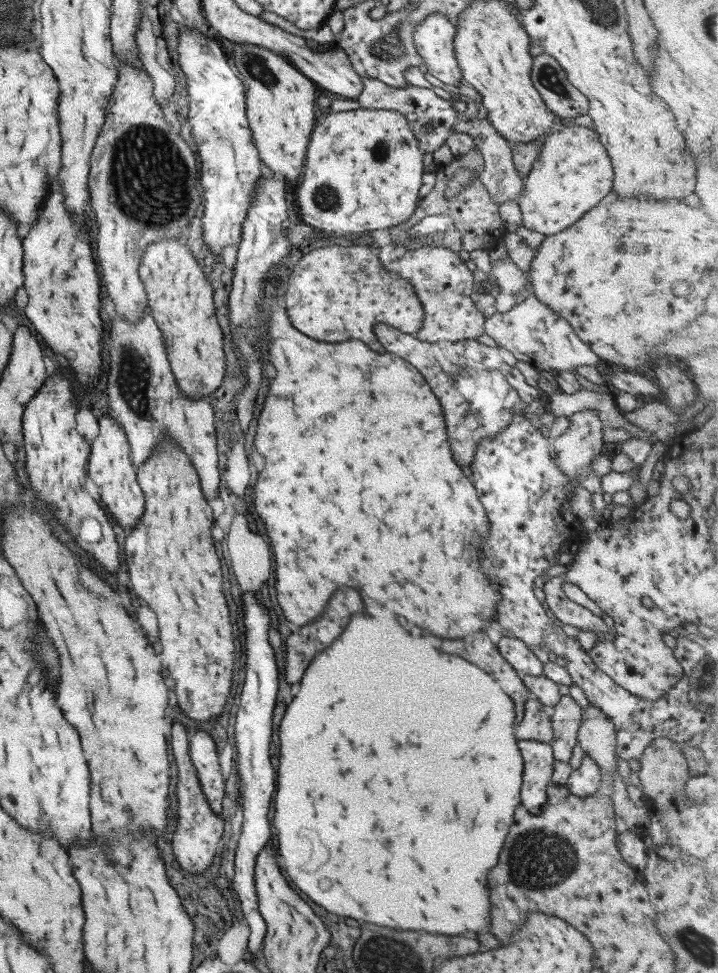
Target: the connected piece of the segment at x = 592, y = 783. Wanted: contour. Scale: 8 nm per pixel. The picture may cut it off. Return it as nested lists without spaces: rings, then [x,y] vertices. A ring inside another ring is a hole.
[[[585,754],[580,767],[572,769],[567,780],[567,787],[572,794],[586,798],[592,796],[600,788],[601,780],[600,766]]]

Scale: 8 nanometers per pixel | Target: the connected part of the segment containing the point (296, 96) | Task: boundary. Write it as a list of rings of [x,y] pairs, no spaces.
[[[230,41],[230,52],[229,55],[226,55],[227,61],[233,67],[234,71],[242,78],[245,82],[246,87],[246,111],[247,119],[249,122],[250,130],[252,131],[252,141],[254,146],[258,151],[260,160],[266,168],[268,168],[274,175],[279,176],[280,178],[287,178],[290,182],[299,182],[301,179],[300,174],[303,174],[304,165],[305,165],[305,156],[307,153],[308,144],[310,143],[310,138],[312,136],[312,131],[314,130],[316,122],[316,111],[318,110],[317,101],[316,101],[316,85],[312,80],[309,80],[307,76],[302,75],[296,67],[294,67],[290,61],[281,56],[280,54],[275,53],[274,51],[268,50],[267,48],[262,48],[261,46],[256,46],[255,44],[250,43],[237,43]]]

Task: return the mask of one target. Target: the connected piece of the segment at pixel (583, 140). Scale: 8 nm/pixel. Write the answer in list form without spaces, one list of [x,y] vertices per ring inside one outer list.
[[[574,125],[551,132],[543,140],[543,147],[530,172],[524,176],[517,198],[522,211],[522,224],[540,234],[558,234],[573,226],[606,194],[612,192],[612,182],[613,166],[595,129]]]

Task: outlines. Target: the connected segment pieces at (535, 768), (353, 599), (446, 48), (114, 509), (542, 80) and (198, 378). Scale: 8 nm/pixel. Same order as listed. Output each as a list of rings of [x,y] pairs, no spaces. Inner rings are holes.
[[[519,740],[523,758],[521,804],[530,814],[538,815],[547,803],[547,786],[551,783],[555,758],[551,743]]]
[[[336,590],[336,594],[334,594],[334,598],[330,598],[328,610],[324,610],[322,618],[318,618],[316,622],[301,626],[298,632],[286,632],[286,636],[284,636],[286,638],[286,642],[284,642],[285,649],[282,651],[286,662],[286,680],[290,684],[300,682],[300,678],[302,678],[312,658],[332,644],[332,641],[344,630],[344,626],[348,624],[348,618],[354,612],[362,612],[360,594],[356,590],[346,590],[346,592],[344,590]]]
[[[432,13],[424,17],[423,21],[415,26],[413,41],[418,54],[422,57],[423,64],[426,64],[428,73],[444,84],[460,86],[464,79],[462,79],[459,64],[456,62],[454,37],[455,25],[451,22],[451,19],[446,18],[442,13]]]
[[[108,415],[98,420],[99,434],[94,438],[89,456],[90,478],[98,486],[100,500],[106,512],[110,513],[116,522],[124,528],[136,526],[145,511],[145,496],[137,480],[136,466],[131,461],[130,447],[126,433],[119,422]]]
[[[546,53],[533,56],[531,78],[532,85],[554,115],[576,118],[588,114],[588,99],[572,86],[568,75],[553,56]]]
[[[180,238],[152,242],[142,255],[139,275],[151,315],[161,330],[172,374],[179,391],[192,399],[205,398],[220,388],[226,376],[222,330],[216,321],[212,286]]]

